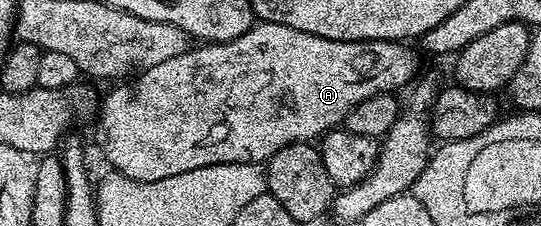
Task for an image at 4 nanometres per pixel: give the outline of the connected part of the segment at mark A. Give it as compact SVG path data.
M254 22L252 29L226 43L207 43L194 46L188 51L179 53L179 57L170 57L167 61L141 72L140 75L121 81L109 96L102 98L95 116L97 123L97 143L110 163L112 170L118 175L125 175L137 183L163 181L163 177L175 177L175 173L187 173L191 169L199 169L216 163L260 163L264 164L279 149L292 143L308 143L320 140L327 131L344 124L347 113L355 109L363 101L376 95L387 95L400 92L400 87L408 88L418 78L417 55L412 46L401 41L331 41L323 37L315 37L311 33L303 33L299 29L291 29L287 25Z

